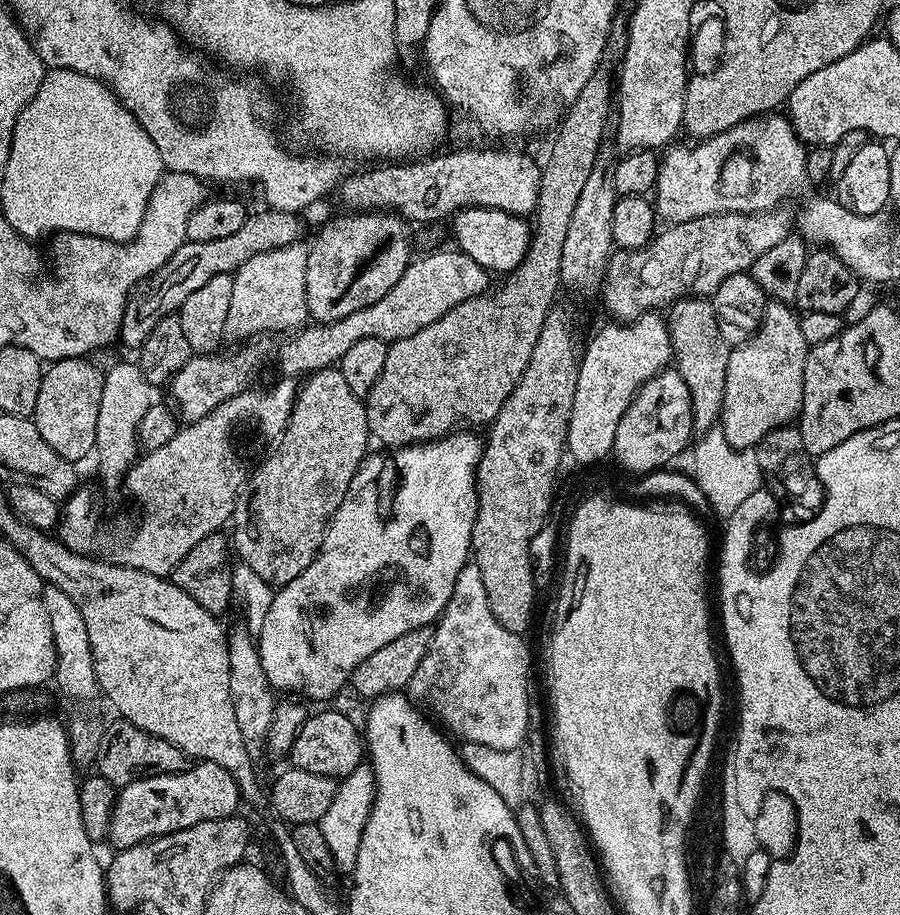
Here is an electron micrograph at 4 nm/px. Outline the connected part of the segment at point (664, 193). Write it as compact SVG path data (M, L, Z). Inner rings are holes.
M765 114L757 116L750 120L743 120L738 126L734 126L730 130L726 130L717 136L711 136L709 140L702 140L693 143L693 148L687 148L686 145L676 142L671 145L659 157L660 169L656 175L656 186L654 189L654 207L657 217L661 221L667 222L669 225L689 222L691 219L702 218L703 215L714 215L717 212L744 212L744 213L760 213L779 209L784 204L783 200L788 200L796 191L803 185L809 183L807 176L807 156L809 149L806 147L803 140L800 140L798 134L795 133L794 126L791 124L789 117L782 114Z

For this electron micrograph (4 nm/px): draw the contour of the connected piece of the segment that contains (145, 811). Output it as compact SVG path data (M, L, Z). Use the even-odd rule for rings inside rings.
M200 762L189 766L185 772L135 780L116 793L107 843L113 844L116 850L129 848L154 836L186 830L186 826L194 826L198 822L237 815L236 807L241 807L241 804L240 787L231 774L217 764Z

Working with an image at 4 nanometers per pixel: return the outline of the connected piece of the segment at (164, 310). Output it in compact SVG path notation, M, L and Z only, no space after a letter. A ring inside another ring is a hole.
M273 208L263 211L253 211L246 218L246 222L242 222L240 229L226 238L217 238L215 242L188 240L183 244L162 265L160 271L143 281L128 297L120 323L119 343L124 343L132 350L138 350L146 342L150 330L154 330L154 326L162 322L162 318L179 313L182 302L186 302L186 298L190 298L194 290L199 290L203 284L210 282L214 274L235 273L236 269L241 268L247 260L254 258L254 254L290 246L301 239L301 217L297 213L279 212Z

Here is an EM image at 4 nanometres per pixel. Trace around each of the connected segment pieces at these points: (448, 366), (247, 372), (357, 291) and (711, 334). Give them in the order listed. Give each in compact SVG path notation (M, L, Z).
M614 22L607 34L599 66L583 86L578 98L574 98L574 102L568 105L566 115L559 121L560 129L552 140L552 149L549 150L548 157L542 160L532 240L528 243L526 258L522 258L519 266L503 277L504 285L501 288L493 287L481 296L471 297L444 313L437 321L418 330L416 334L389 343L386 366L382 366L378 382L374 382L367 396L363 397L368 430L375 439L377 436L382 443L392 444L391 446L427 444L430 440L447 436L457 426L463 425L460 424L463 420L468 426L484 423L487 425L495 420L506 398L510 398L514 386L526 370L526 362L530 362L530 354L534 354L534 342L538 342L538 334L553 307L552 299L555 298L556 291L561 291L562 242L566 242L566 230L570 227L570 218L574 218L578 194L582 194L586 178L597 165L596 150L600 146L600 138L604 134L607 120L609 123L614 104L614 75L624 60L628 44L627 25Z
M264 342L245 343L237 347L240 349L234 353L215 350L207 354L193 354L186 366L182 366L182 370L178 370L178 374L174 374L170 381L171 403L177 417L184 422L206 418L214 406L222 406L226 398L234 398L234 394L249 387L253 383L252 371L268 356L267 346L260 343Z
M352 210L349 216L336 216L333 220L328 220L320 228L320 233L316 236L316 241L311 241L308 250L308 261L306 262L306 306L308 307L309 317L317 324L333 323L335 320L345 318L348 314L353 314L354 311L367 304L374 303L376 299L382 298L384 294L400 278L403 272L407 269L409 261L413 259L414 252L412 252L412 232L409 221L405 220L403 216L391 210Z
M683 296L671 305L670 312L674 371L682 374L682 382L686 382L686 390L690 390L692 431L703 434L717 423L724 405L726 366L730 362L732 348L726 338L722 338L722 330L718 330L718 318L714 314L711 299Z

